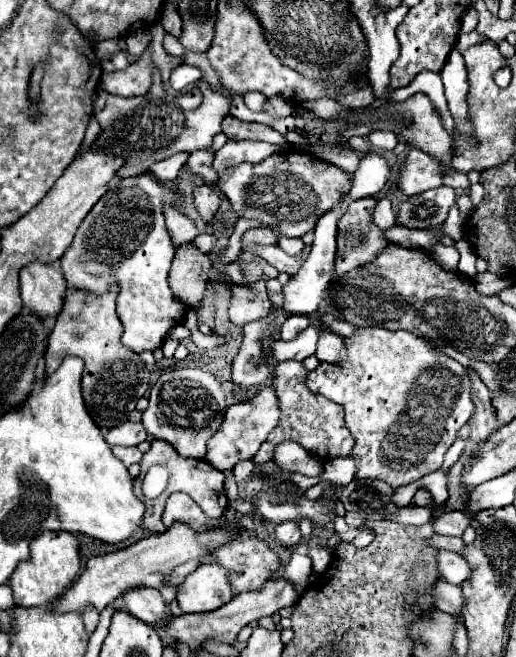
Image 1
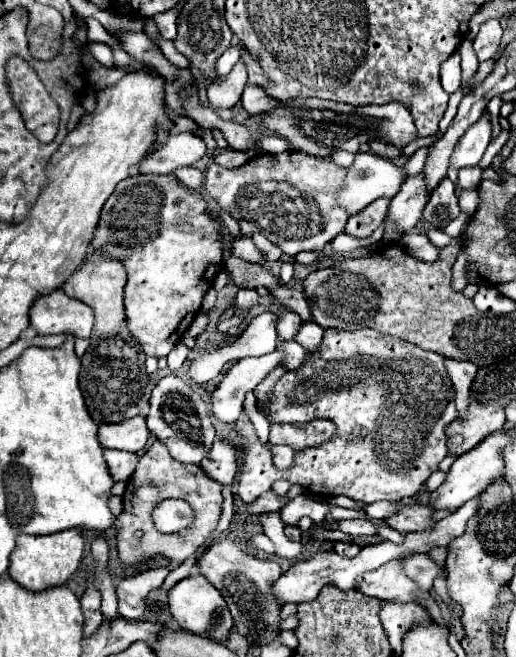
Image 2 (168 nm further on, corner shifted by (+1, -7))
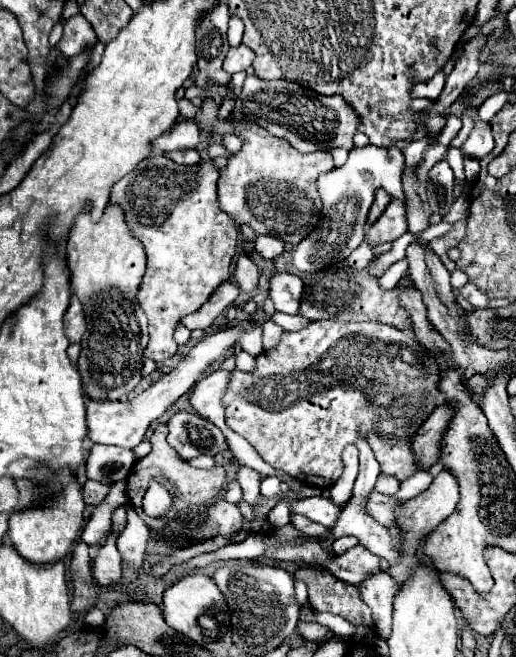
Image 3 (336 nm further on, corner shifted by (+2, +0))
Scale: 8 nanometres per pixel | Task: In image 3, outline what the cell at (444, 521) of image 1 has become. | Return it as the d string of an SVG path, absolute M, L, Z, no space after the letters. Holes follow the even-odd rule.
M373 491L369 493L369 499L367 499L367 513L381 525L385 527L393 527L395 525L395 517L393 517L393 511L399 507L401 503L395 501L393 497L387 497L379 491Z

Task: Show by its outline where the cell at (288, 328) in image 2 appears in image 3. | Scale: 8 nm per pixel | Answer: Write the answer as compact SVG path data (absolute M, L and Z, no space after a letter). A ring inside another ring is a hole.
M273 273L269 285L269 295L275 301L275 309L289 315L297 315L303 293L301 277L291 273Z

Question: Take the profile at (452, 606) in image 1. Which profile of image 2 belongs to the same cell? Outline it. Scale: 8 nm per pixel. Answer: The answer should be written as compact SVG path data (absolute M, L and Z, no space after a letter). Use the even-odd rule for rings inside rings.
M390 560L382 568L374 572L366 572L358 580L358 590L364 592L366 596L374 596L380 600L414 602L414 604L420 604L418 594L422 592L418 588L418 582L406 576L402 560Z

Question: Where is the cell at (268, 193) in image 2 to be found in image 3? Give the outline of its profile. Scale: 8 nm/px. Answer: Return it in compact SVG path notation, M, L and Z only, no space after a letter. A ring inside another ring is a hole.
M231 119L231 125L235 125L243 147L237 155L229 157L227 165L219 171L221 209L237 221L237 225L249 225L257 235L273 235L285 243L297 245L321 221L323 203L315 181L319 173L333 169L331 153L299 153L285 139L273 137L251 121Z

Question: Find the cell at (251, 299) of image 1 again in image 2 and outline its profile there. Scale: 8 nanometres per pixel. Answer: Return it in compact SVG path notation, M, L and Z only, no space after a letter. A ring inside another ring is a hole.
M238 290L236 298L234 298L234 308L250 310L254 306L258 306L258 294L256 294L256 290Z

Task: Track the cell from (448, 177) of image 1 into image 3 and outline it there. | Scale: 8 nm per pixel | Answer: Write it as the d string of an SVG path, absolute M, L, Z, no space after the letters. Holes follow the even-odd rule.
M249 75L237 97L233 117L253 121L265 127L269 133L289 141L297 151L331 151L335 147L351 149L353 133L359 127L357 113L339 95L319 95L293 81L261 81L257 75Z

